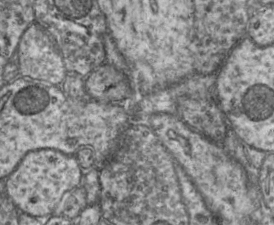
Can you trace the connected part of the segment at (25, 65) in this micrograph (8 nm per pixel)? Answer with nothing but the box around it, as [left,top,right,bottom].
[16,22,67,85]

